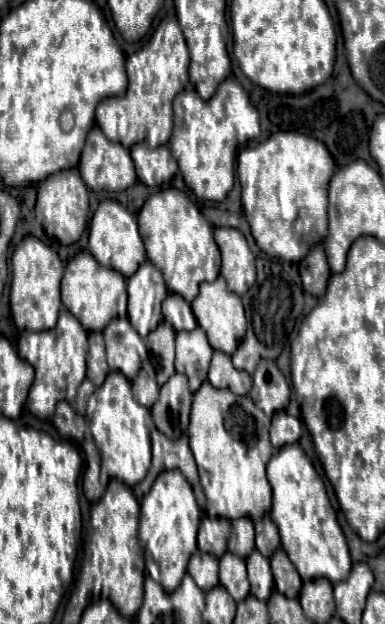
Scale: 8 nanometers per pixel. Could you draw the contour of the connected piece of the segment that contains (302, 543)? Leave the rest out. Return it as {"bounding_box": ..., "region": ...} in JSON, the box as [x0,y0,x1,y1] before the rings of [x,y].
{"bounding_box":[266,444,352,582],"region":[[[288,444],[280,448],[268,462],[266,468],[268,482],[272,486],[272,510],[270,518],[280,530],[282,548],[288,558],[300,572],[302,580],[312,578],[328,578],[330,582],[340,582],[350,574],[352,560],[348,552],[346,538],[338,526],[338,518],[330,500],[326,496],[326,488],[312,462],[300,448],[300,444]]]}

